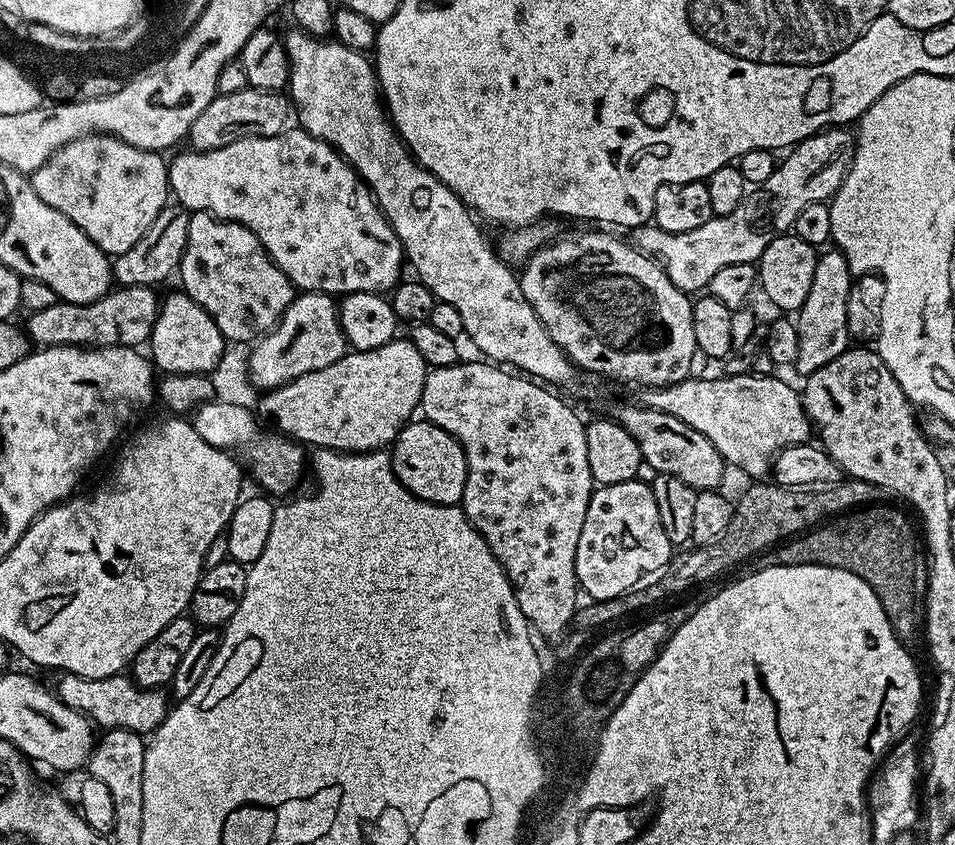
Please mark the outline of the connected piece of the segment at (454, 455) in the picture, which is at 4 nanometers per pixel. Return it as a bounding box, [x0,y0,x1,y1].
[390,418,466,505]

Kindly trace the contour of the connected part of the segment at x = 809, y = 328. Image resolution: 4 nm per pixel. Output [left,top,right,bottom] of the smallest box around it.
[794,251,853,374]

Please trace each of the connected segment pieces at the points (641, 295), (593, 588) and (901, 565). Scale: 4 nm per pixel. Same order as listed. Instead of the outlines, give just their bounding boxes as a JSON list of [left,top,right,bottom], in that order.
[[519,230,696,389],[576,478,674,601],[750,506,928,646]]

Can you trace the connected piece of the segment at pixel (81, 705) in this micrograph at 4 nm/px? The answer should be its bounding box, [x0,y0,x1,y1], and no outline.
[54,673,170,734]

